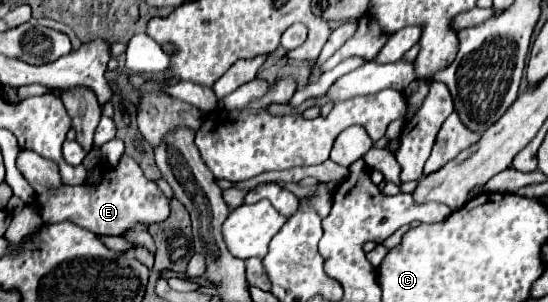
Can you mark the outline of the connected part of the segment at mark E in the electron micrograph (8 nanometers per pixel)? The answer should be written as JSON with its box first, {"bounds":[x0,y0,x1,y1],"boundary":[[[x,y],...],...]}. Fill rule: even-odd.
{"bounds":[17,150,169,236],"boundary":[[[21,150],[17,156],[17,170],[31,184],[41,204],[41,218],[47,224],[55,222],[73,222],[81,228],[87,228],[95,234],[111,234],[121,236],[129,226],[143,222],[153,224],[161,222],[169,216],[169,200],[155,186],[155,182],[147,180],[139,168],[139,164],[131,156],[123,156],[117,168],[103,172],[103,180],[97,188],[87,186],[65,186],[59,176],[59,168],[53,160],[45,160],[33,150]]]}

